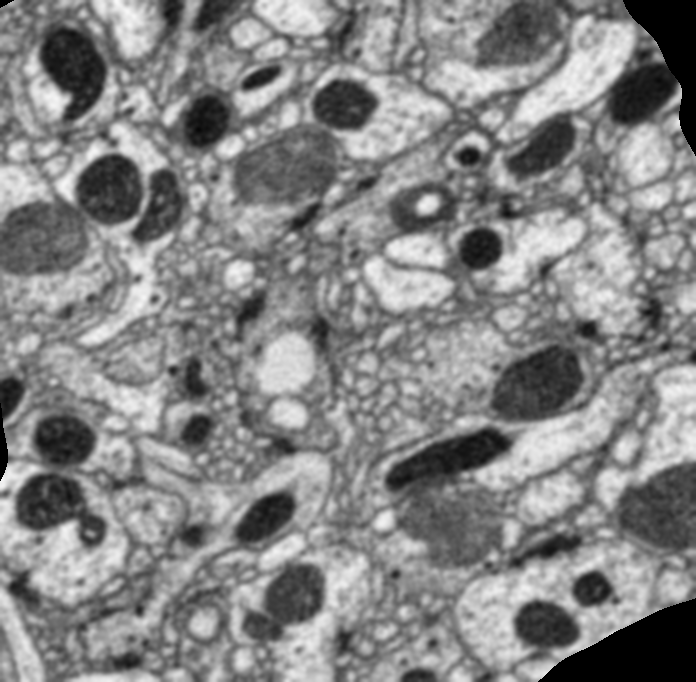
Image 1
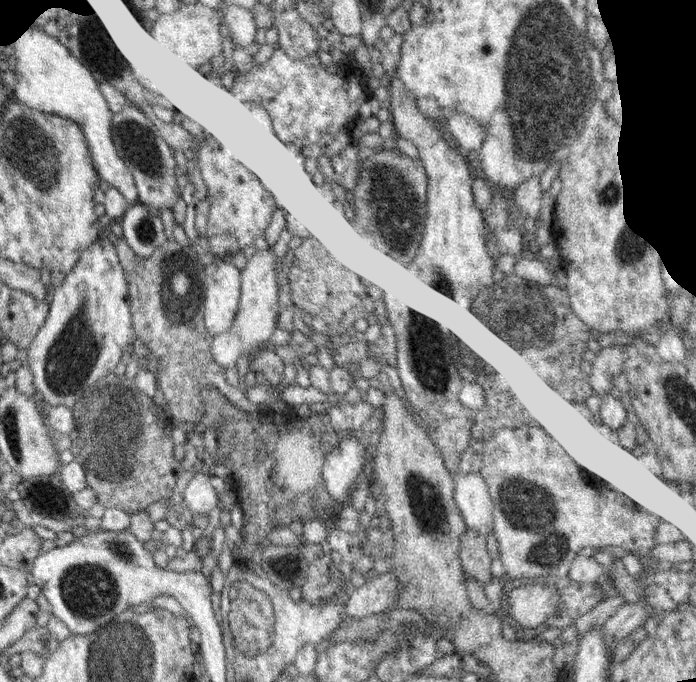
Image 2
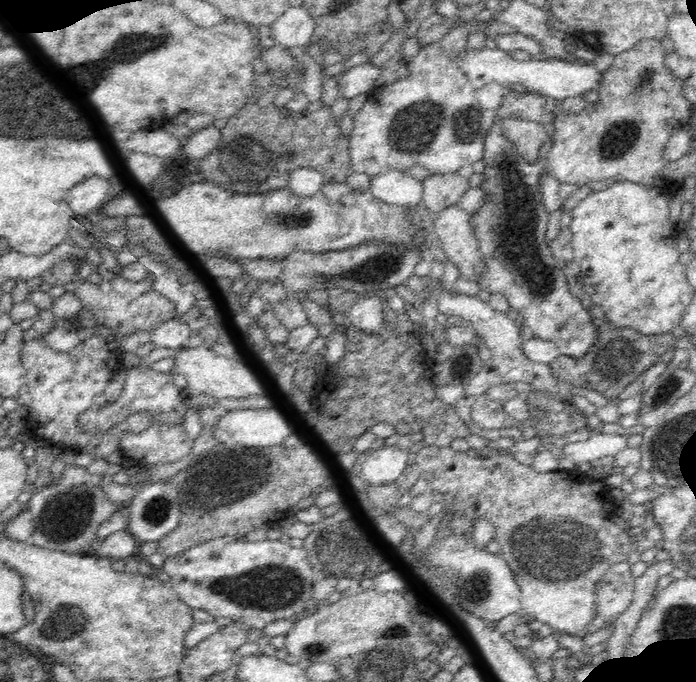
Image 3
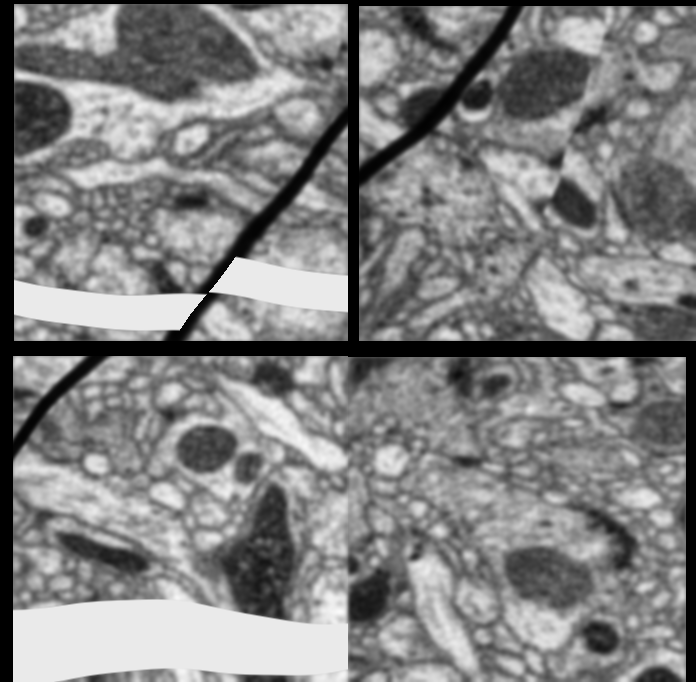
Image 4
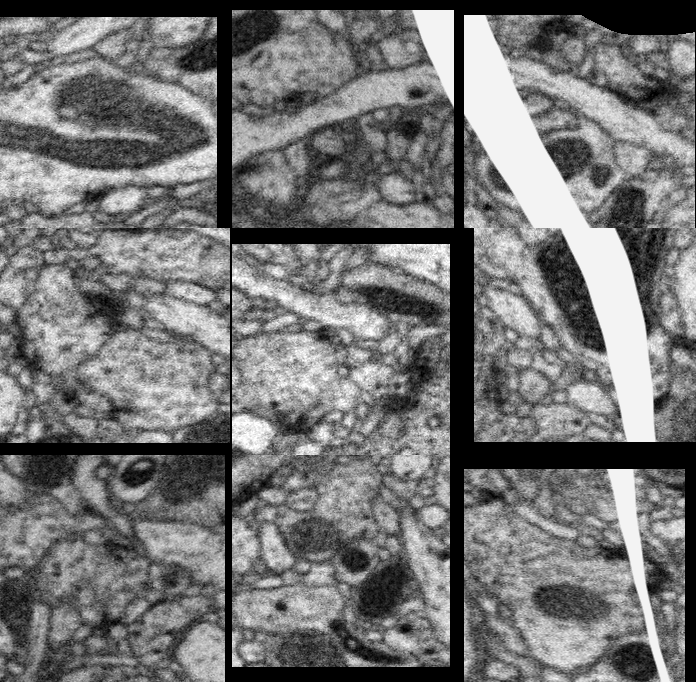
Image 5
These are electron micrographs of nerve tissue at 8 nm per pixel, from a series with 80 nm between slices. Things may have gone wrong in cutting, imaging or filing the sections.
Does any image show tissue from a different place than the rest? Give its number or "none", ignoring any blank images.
none

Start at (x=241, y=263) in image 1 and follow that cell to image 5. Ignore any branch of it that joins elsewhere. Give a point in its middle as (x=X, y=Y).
(x=409, y=462)

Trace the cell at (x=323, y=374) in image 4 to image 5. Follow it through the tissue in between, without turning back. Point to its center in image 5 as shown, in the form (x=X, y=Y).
(x=686, y=59)

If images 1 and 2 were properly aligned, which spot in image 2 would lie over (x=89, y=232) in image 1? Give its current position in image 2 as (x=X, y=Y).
(x=124, y=620)

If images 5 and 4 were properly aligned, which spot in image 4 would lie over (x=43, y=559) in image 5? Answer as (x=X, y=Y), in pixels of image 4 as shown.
(x=394, y=174)

